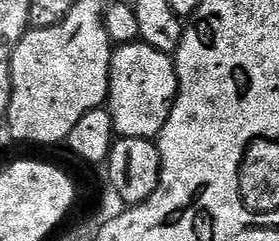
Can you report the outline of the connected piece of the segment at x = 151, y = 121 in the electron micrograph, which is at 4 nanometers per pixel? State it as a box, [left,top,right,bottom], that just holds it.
[109,42,179,140]

